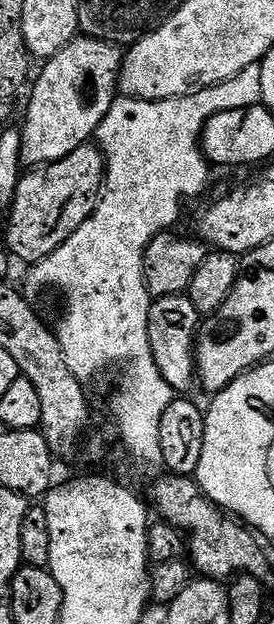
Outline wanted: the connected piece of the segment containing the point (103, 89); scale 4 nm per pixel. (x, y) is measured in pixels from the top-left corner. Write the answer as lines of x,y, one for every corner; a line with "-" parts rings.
76,38
60,54
41,65
42,73
33,81
29,89
30,101
26,104
26,121
20,124
22,129
22,162
26,166
41,166
51,164
76,150
82,144
91,143
97,133
100,122
108,114
119,95
118,75
123,60
123,49
116,44
109,44
103,40

